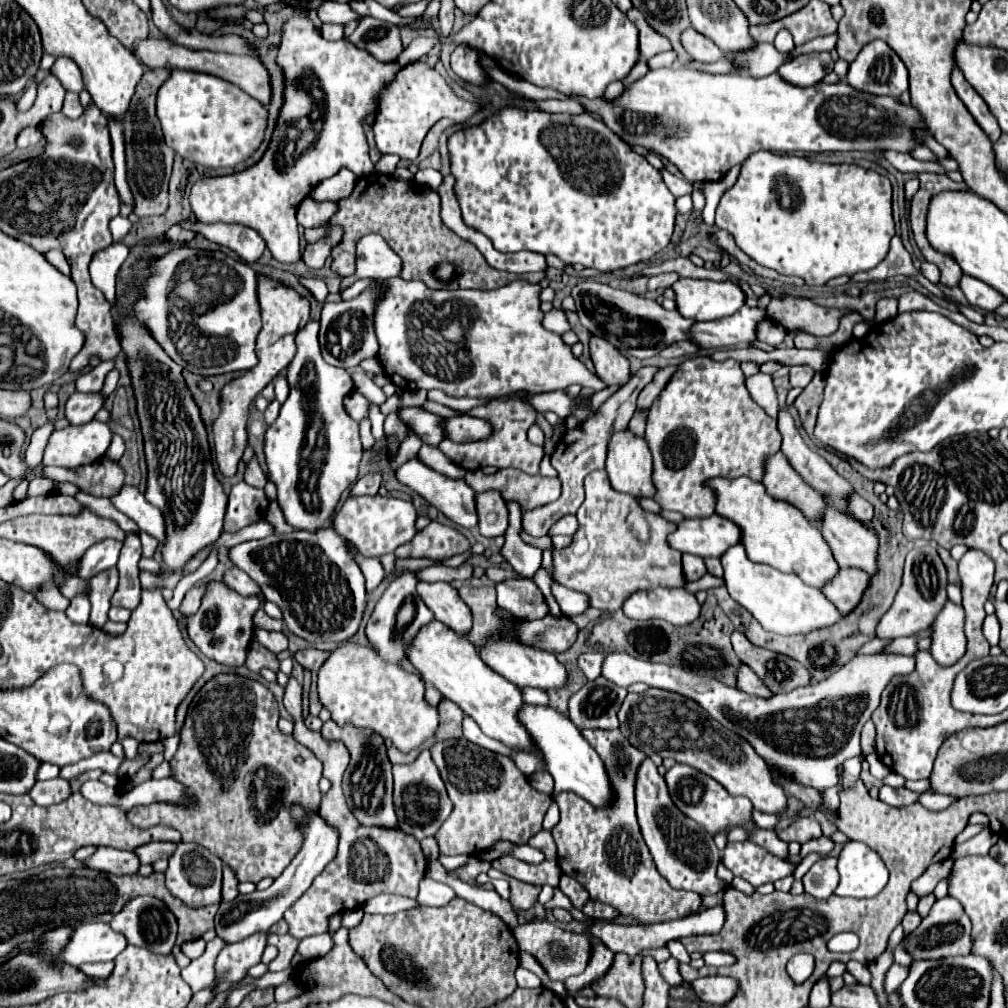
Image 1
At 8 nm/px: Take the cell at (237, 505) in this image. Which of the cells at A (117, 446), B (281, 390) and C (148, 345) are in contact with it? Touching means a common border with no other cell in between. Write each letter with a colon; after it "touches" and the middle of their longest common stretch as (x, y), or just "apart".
A: apart
B: apart
C: touches (224, 513)

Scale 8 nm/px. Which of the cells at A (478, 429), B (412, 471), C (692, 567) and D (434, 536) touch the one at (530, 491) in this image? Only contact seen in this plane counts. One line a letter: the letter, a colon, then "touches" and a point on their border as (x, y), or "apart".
A: apart
B: touches (469, 485)
C: apart
D: apart

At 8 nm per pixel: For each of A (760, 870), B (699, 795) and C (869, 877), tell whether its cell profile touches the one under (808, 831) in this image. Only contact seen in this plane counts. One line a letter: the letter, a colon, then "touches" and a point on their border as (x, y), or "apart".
A: apart
B: touches (780, 837)
C: apart

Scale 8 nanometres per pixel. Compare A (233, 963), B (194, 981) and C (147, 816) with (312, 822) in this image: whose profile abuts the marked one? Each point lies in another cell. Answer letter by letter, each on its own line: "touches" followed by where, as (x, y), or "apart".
A: touches (246, 937)
B: touches (222, 938)
C: touches (296, 830)

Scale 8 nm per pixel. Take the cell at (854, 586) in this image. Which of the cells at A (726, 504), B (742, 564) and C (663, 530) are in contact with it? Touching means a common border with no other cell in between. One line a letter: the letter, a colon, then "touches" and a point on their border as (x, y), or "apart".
A: touches (831, 580)
B: touches (832, 602)
C: apart

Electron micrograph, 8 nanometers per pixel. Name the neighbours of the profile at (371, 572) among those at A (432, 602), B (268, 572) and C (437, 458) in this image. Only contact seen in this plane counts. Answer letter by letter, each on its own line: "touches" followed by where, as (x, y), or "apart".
A: apart
B: touches (360, 570)
C: apart

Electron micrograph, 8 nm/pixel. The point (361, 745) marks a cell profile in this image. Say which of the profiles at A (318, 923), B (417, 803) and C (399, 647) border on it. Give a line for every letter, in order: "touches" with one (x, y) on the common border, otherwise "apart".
A: touches (342, 787)
B: touches (392, 796)
C: apart

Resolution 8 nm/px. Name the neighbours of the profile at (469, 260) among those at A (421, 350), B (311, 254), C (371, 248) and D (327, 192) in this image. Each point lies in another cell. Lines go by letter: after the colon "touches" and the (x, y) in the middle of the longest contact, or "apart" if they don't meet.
A: touches (456, 289)
B: touches (338, 239)
C: touches (387, 245)
D: touches (350, 193)

